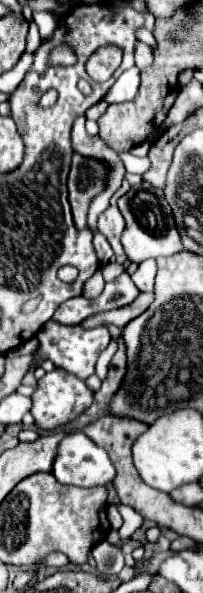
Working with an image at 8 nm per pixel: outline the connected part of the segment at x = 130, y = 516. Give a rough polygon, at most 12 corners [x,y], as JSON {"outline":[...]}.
{"outline":[[117,505],[123,526],[119,528],[123,540],[143,526],[145,518],[130,506]]}

